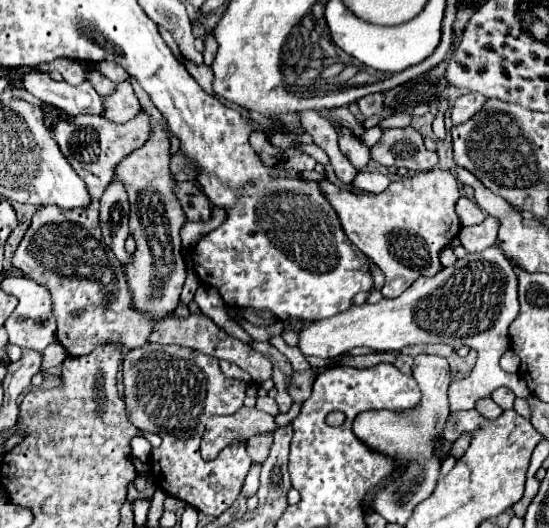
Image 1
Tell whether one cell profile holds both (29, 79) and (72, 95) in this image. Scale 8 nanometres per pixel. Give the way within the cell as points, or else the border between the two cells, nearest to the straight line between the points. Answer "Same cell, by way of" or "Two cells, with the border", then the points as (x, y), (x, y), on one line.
Same cell, by way of (51, 87)

